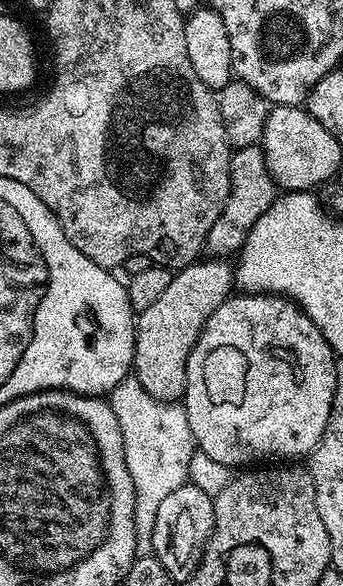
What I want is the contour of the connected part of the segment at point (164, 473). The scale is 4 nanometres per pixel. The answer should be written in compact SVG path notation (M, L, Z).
M126 378L107 396L111 410L123 434L123 454L131 482L135 486L135 534L138 556L152 553L151 534L159 502L187 483L191 458L195 451L191 422L187 422L184 403L156 400L136 378Z

